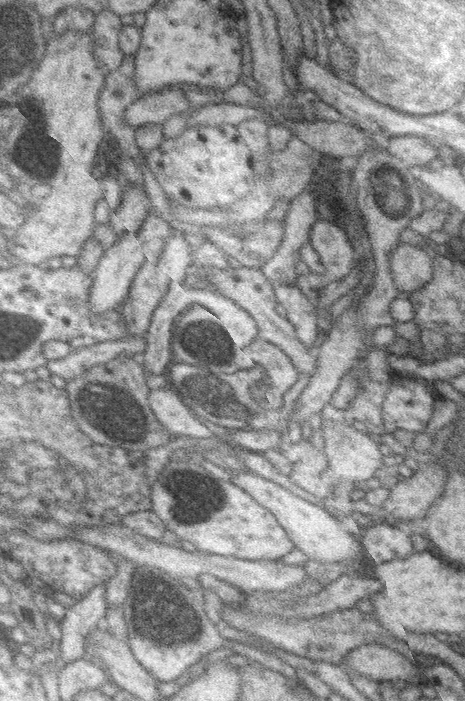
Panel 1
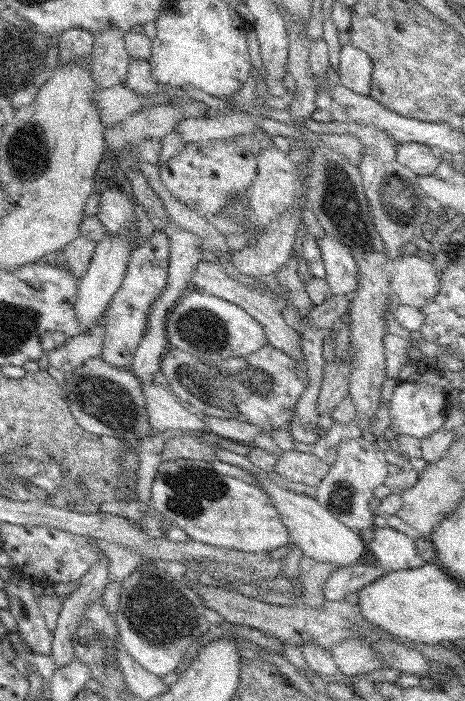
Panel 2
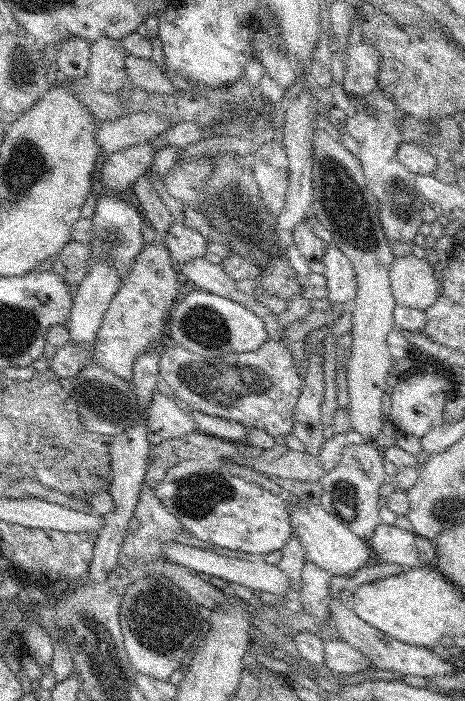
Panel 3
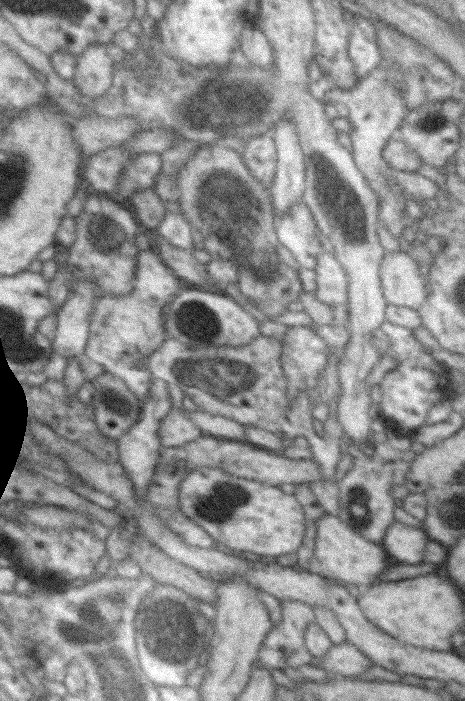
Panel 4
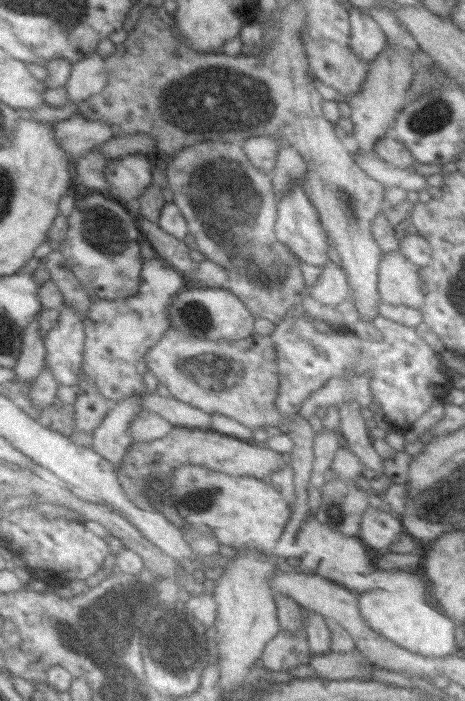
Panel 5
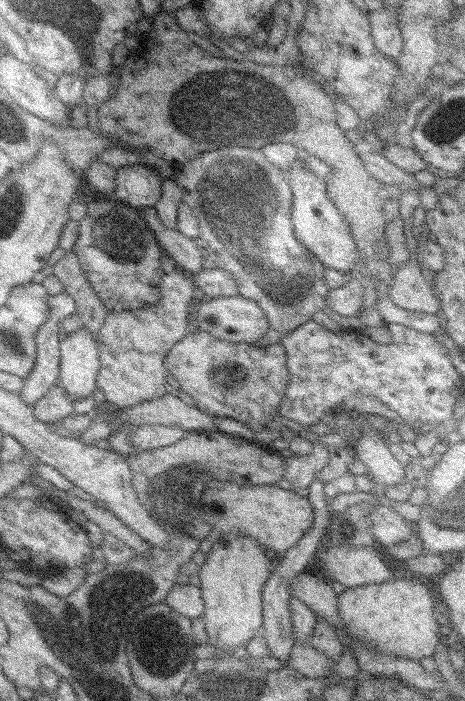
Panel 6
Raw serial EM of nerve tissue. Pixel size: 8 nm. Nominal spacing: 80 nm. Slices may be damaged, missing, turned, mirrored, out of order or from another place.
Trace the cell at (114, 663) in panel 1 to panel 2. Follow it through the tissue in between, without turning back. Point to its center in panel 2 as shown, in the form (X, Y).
(144, 685)

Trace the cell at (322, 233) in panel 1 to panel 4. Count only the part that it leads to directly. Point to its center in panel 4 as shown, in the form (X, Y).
(330, 280)

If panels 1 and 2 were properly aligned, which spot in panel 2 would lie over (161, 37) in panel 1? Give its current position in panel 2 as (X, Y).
(168, 46)

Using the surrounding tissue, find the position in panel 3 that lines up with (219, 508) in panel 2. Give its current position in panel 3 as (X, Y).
(219, 508)

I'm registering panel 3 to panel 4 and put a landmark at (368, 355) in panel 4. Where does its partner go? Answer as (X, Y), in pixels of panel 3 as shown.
(379, 358)

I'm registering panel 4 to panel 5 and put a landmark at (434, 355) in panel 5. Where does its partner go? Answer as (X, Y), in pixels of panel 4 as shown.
(437, 358)

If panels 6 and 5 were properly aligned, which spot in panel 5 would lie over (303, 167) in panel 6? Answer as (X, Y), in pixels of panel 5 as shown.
(289, 161)

